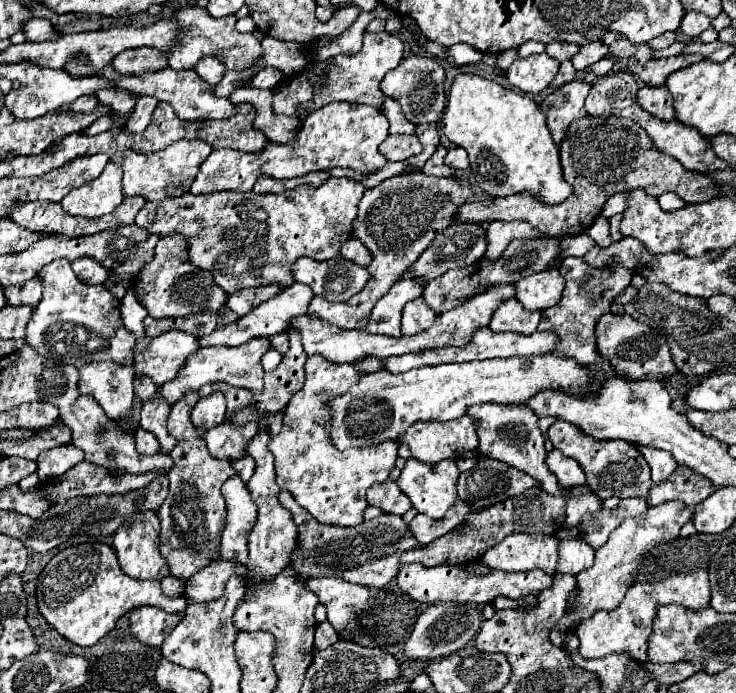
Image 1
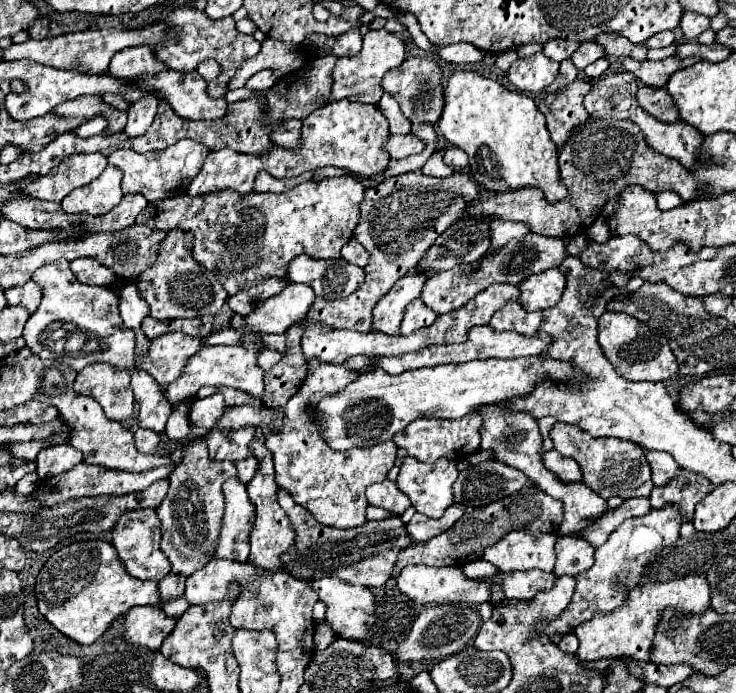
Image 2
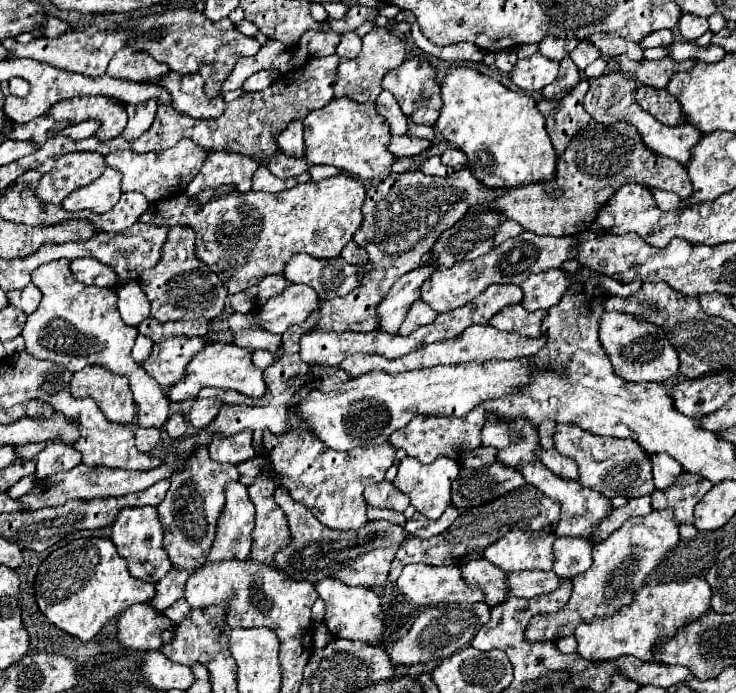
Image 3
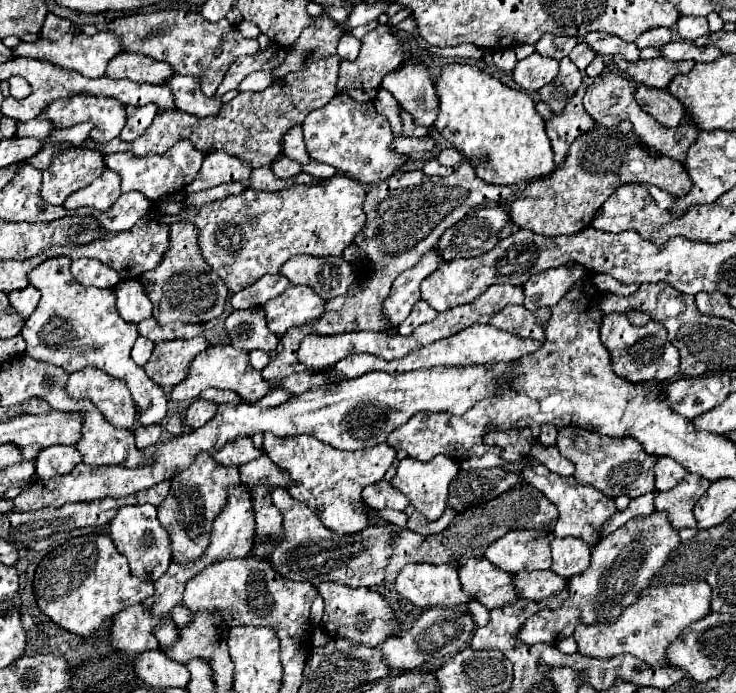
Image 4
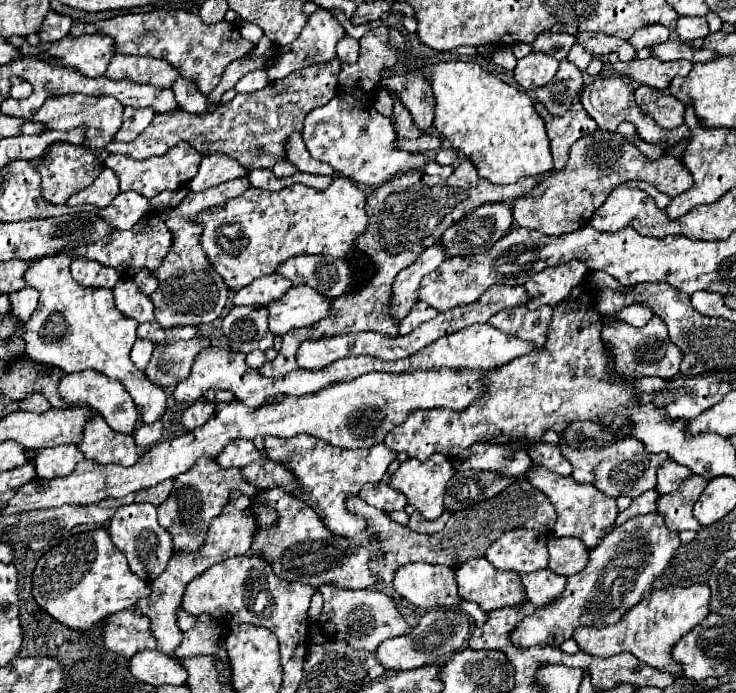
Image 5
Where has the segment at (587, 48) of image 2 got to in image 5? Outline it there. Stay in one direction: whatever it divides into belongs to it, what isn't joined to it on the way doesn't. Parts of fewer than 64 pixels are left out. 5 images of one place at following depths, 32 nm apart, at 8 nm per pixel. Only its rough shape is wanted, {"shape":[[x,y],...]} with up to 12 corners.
{"shape":[[576,44],[568,60],[574,62],[580,70],[586,70],[594,54],[584,46]]}

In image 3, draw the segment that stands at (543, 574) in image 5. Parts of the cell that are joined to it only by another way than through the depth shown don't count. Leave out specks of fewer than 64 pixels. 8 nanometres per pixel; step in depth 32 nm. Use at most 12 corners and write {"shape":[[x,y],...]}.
{"shape":[[550,570],[510,572],[506,592],[534,598],[558,588]]}

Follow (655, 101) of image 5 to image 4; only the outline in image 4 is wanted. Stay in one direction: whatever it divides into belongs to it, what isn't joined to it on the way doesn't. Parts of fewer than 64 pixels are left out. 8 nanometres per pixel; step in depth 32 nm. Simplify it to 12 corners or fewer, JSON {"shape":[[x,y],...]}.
{"shape":[[640,86],[636,102],[666,128],[684,122],[668,90]]}

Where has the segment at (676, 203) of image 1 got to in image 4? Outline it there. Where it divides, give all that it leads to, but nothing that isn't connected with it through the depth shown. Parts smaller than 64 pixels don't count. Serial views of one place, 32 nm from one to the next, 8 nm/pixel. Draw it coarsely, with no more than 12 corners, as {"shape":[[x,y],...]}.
{"shape":[[654,188],[648,190],[662,210],[670,210],[676,196]]}

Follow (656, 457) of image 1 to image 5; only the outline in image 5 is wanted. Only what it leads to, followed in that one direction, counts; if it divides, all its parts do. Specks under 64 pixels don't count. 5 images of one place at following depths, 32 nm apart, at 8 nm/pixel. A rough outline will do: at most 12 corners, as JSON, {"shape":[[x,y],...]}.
{"shape":[[664,460],[658,466],[656,490],[672,492],[690,470],[674,460]]}

